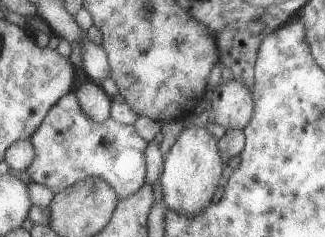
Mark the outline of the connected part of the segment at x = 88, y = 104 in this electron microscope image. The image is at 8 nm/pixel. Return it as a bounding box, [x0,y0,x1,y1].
[75,79,111,122]

